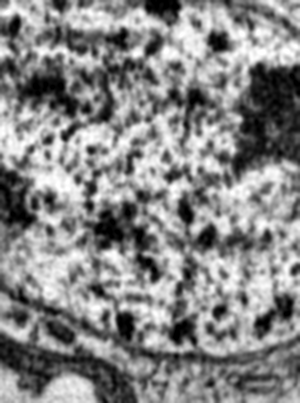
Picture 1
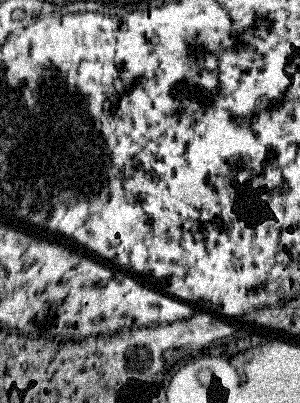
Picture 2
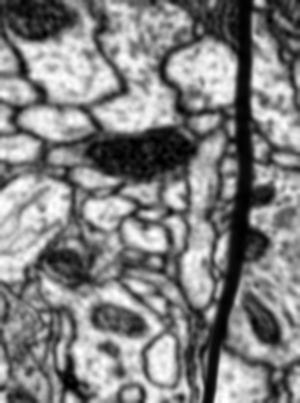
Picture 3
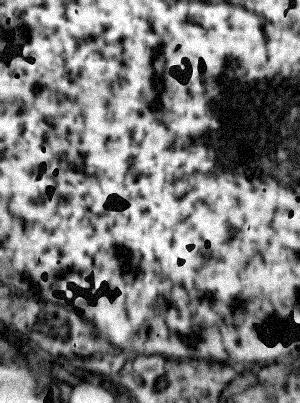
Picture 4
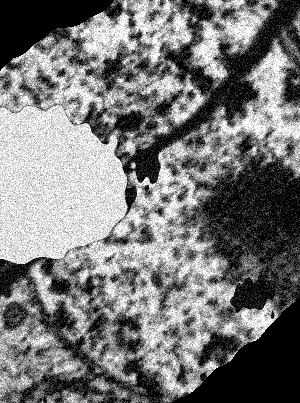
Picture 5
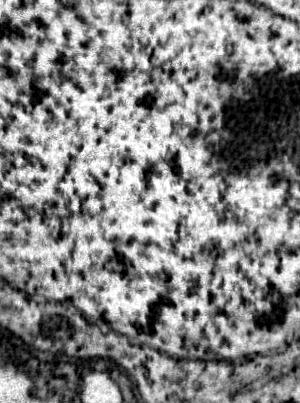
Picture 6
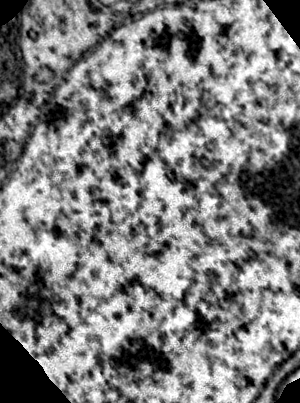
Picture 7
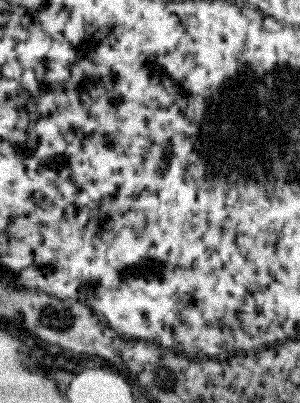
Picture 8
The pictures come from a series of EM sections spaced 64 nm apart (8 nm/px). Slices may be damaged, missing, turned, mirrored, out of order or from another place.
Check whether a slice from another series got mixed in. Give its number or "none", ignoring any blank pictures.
3

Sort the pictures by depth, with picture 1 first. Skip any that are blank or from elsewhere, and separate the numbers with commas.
1, 7, 6, 4, 5, 8, 2

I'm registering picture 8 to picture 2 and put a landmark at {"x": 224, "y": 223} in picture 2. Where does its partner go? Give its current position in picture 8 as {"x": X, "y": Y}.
{"x": 71, "y": 208}

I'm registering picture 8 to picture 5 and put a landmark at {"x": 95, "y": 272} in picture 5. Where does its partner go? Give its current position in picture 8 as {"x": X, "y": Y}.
{"x": 183, "y": 289}

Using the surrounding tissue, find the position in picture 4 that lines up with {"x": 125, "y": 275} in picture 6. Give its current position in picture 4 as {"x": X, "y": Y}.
{"x": 127, "y": 271}

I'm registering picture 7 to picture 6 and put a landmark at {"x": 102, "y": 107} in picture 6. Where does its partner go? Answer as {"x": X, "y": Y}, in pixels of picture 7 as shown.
{"x": 165, "y": 305}

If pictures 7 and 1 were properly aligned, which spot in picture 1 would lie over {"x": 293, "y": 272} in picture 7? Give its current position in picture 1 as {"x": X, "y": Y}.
{"x": 223, "y": 59}

